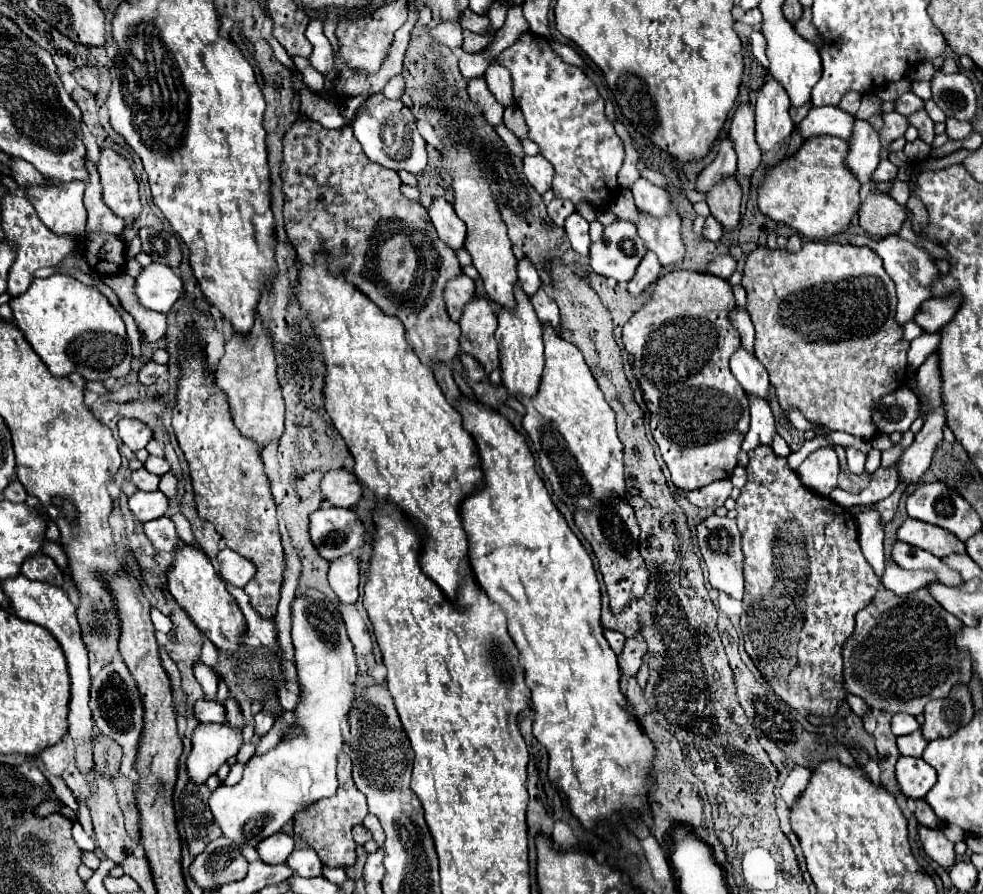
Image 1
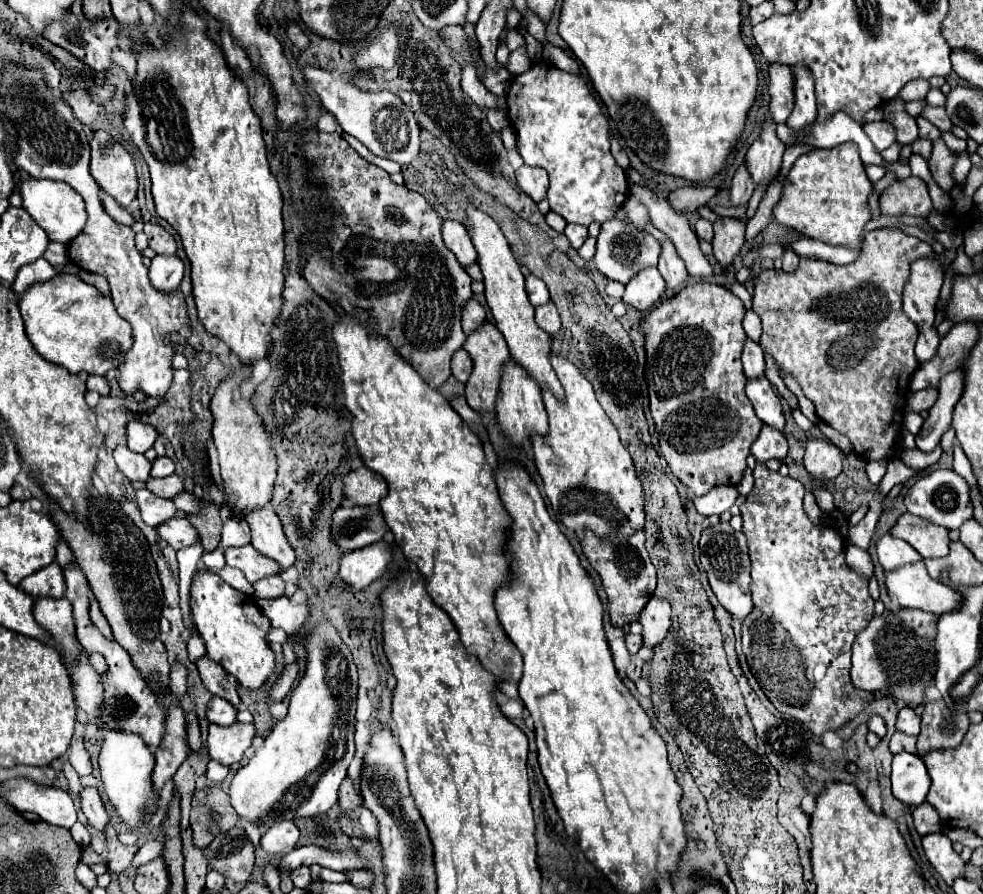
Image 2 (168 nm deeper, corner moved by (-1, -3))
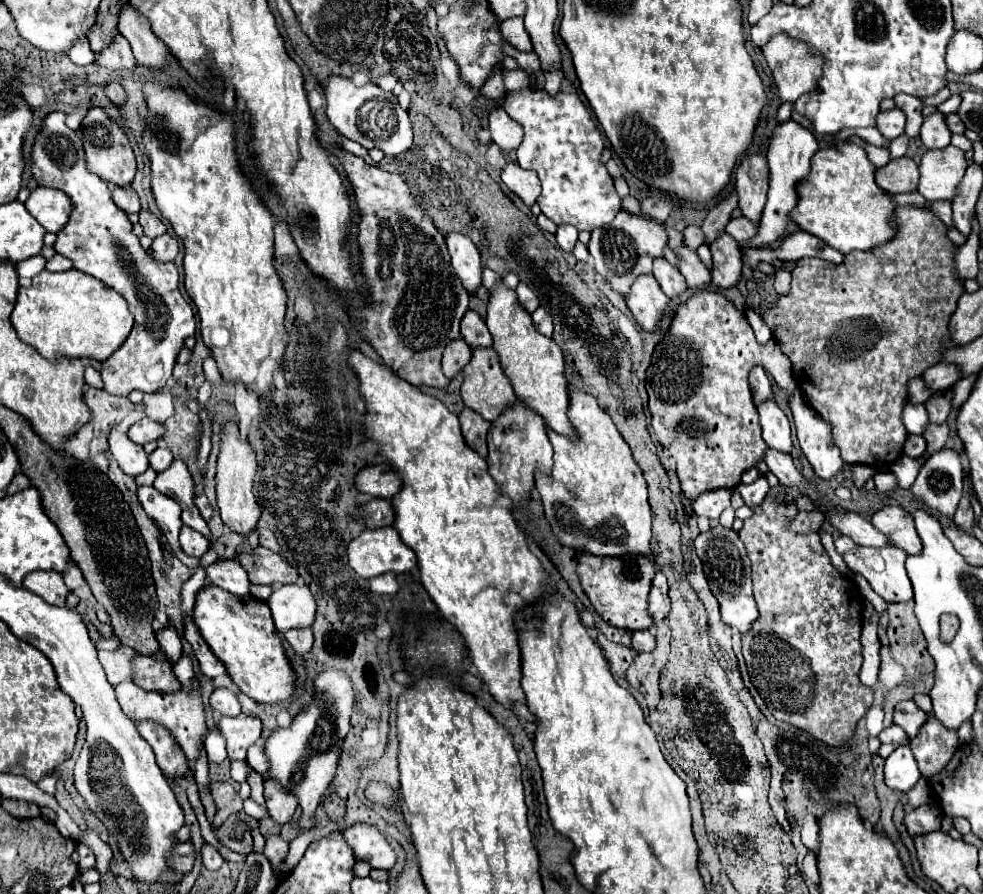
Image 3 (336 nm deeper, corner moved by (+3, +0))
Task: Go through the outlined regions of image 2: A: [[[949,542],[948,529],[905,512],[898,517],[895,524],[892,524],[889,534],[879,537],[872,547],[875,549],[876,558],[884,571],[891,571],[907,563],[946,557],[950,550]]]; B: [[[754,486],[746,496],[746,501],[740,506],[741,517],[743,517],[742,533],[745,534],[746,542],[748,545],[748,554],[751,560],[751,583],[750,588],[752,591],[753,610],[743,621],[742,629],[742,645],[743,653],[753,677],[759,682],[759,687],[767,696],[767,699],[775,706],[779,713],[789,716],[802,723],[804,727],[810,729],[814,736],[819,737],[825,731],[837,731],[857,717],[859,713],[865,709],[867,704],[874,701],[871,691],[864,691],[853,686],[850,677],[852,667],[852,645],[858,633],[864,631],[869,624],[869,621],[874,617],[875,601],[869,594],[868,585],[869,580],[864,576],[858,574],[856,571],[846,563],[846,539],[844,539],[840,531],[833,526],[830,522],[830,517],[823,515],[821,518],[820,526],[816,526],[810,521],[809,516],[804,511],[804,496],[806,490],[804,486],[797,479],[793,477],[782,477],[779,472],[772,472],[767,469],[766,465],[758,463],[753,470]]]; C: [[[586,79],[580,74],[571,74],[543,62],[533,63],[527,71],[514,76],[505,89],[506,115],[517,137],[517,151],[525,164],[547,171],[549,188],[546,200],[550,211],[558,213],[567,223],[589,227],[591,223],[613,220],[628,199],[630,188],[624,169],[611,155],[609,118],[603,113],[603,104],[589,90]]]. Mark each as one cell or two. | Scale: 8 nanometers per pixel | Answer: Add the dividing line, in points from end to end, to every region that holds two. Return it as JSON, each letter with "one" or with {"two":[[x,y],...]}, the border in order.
{"A":{"two":[[889,534],[906,541],[922,559]]},"B":"one","C":"one"}

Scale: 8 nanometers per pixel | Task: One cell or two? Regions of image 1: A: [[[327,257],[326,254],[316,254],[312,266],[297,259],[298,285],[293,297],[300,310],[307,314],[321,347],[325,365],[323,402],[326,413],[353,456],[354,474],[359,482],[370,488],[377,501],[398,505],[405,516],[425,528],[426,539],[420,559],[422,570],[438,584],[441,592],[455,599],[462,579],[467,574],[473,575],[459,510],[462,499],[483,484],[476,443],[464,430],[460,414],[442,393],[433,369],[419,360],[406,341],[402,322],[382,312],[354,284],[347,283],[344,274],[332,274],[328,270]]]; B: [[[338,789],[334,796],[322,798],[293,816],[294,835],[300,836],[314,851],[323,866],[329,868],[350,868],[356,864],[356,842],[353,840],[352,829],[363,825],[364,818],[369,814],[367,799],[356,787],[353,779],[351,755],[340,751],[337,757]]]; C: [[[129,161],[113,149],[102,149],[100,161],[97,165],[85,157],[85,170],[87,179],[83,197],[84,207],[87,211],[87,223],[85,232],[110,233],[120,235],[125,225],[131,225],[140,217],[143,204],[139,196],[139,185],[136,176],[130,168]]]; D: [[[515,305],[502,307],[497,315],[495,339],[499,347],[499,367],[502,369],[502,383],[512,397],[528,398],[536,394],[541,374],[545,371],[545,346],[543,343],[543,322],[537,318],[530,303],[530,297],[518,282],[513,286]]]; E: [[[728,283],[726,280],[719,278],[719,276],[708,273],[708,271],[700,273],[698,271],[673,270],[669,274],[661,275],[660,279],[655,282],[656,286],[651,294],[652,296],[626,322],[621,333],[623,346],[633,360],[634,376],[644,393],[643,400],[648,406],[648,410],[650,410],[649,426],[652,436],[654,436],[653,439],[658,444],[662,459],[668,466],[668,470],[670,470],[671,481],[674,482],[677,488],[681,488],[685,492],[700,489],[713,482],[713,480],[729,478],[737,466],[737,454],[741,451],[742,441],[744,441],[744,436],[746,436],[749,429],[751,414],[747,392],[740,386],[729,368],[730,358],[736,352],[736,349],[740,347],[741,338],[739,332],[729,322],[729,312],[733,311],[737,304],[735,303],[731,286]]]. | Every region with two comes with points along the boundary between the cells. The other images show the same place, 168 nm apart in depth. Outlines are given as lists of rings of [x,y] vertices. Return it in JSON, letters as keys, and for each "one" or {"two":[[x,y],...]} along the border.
{"A":"one","B":"one","C":{"two":[[97,165],[101,199],[115,215],[121,217],[126,223]]},"D":"one","E":"one"}

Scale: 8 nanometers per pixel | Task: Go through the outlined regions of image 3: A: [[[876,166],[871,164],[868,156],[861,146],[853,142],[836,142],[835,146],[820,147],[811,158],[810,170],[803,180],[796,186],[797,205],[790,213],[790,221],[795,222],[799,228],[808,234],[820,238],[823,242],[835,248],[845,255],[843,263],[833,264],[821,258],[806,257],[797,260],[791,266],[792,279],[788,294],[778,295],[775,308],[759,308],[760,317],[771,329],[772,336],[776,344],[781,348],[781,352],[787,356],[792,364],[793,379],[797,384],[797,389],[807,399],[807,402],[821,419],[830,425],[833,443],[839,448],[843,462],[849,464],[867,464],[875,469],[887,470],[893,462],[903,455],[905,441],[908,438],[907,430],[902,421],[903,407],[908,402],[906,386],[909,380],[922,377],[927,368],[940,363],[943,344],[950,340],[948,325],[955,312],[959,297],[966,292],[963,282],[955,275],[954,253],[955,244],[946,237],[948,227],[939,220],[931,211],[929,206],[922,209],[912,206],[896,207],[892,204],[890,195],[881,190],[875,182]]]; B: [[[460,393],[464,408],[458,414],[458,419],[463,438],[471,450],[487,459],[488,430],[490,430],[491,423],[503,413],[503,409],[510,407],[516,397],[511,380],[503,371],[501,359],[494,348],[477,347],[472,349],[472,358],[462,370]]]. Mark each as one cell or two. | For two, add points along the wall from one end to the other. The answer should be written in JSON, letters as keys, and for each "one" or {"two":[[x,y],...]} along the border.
{"A":{"two":[[896,207],[890,220],[895,230],[888,240],[869,249],[855,249],[845,255]]},"B":{"two":[[464,407],[470,407],[482,417],[491,421]]}}

